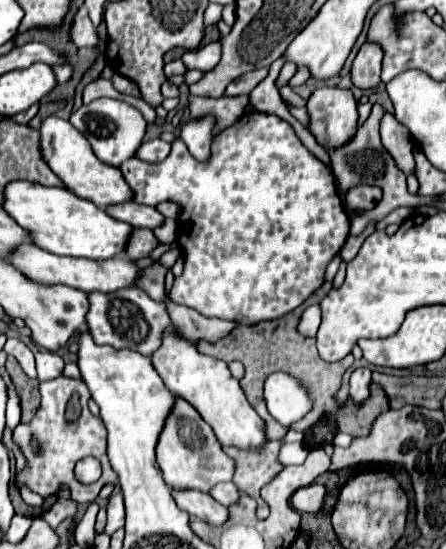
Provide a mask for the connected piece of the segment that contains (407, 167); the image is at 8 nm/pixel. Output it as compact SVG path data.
M386 113L380 123L380 135L382 135L382 145L394 157L394 161L398 163L398 169L406 175L416 173L410 131L406 131L406 127L402 123L398 123L394 119L394 115Z

